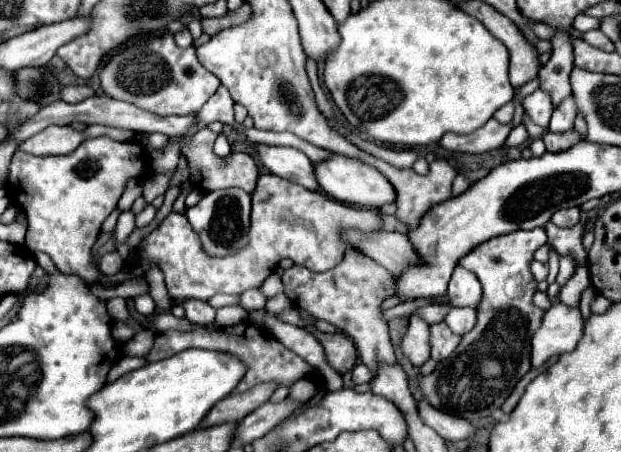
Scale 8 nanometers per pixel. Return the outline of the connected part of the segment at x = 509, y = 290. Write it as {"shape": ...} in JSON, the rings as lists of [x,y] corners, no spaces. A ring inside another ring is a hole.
{"shape":[[[533,228],[529,232],[519,230],[487,240],[487,244],[479,244],[475,252],[459,260],[459,266],[475,272],[483,286],[483,300],[477,306],[477,324],[473,332],[463,336],[457,350],[443,360],[433,374],[421,378],[423,398],[437,410],[463,416],[471,422],[491,416],[531,368],[531,336],[541,326],[543,310],[533,306],[531,300],[537,282],[529,272],[529,264],[533,252],[543,244],[547,244],[543,228]]]}

